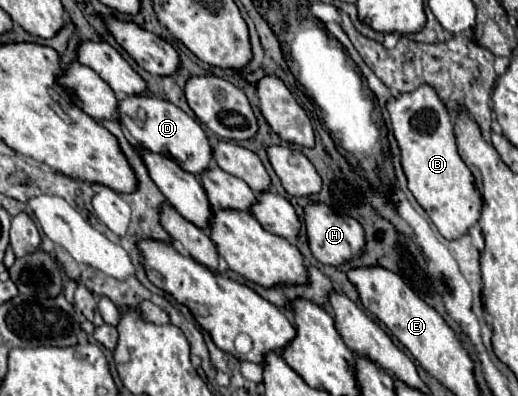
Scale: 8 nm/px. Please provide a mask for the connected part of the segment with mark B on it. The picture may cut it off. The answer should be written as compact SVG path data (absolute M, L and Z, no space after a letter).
M420 85L410 93L392 97L386 107L390 113L394 139L400 147L400 159L408 179L408 189L424 207L444 239L454 241L462 237L480 219L482 195L474 185L474 175L458 155L452 119L444 103L432 87Z

